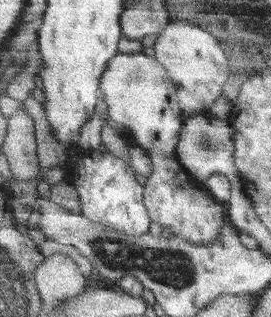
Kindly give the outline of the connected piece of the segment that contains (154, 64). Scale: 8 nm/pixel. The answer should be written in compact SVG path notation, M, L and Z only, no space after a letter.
M119 52L110 60L106 72L103 73L100 90L108 106L110 120L127 127L134 136L134 142L148 152L154 164L154 173L144 183L144 202L152 222L162 224L171 230L173 236L183 238L195 246L209 246L215 242L218 236L221 236L222 226L231 225L229 205L217 200L206 187L206 183L190 175L177 160L177 142L182 135L185 118L178 101L178 89L170 77L170 71L155 56Z

